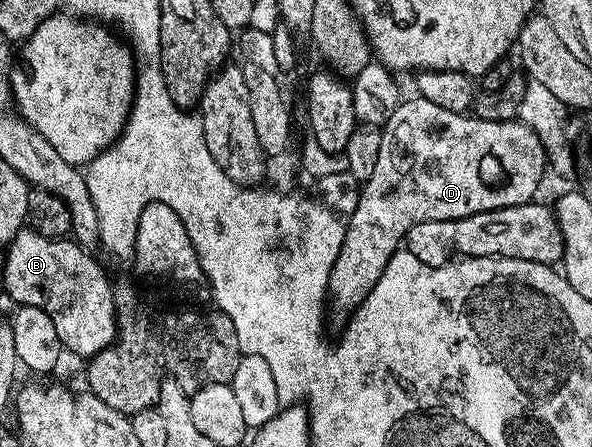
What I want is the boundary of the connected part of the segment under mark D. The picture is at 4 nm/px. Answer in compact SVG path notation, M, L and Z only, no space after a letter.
M421 97L403 98L397 109L381 128L380 157L372 177L362 183L360 201L348 216L344 241L336 261L330 269L328 295L331 300L357 305L366 298L384 273L394 252L403 246L406 233L412 225L424 221L463 219L476 213L495 211L501 207L515 207L531 202L542 183L542 174L548 171L546 151L540 137L521 121L484 121L466 113L452 113L432 105Z

